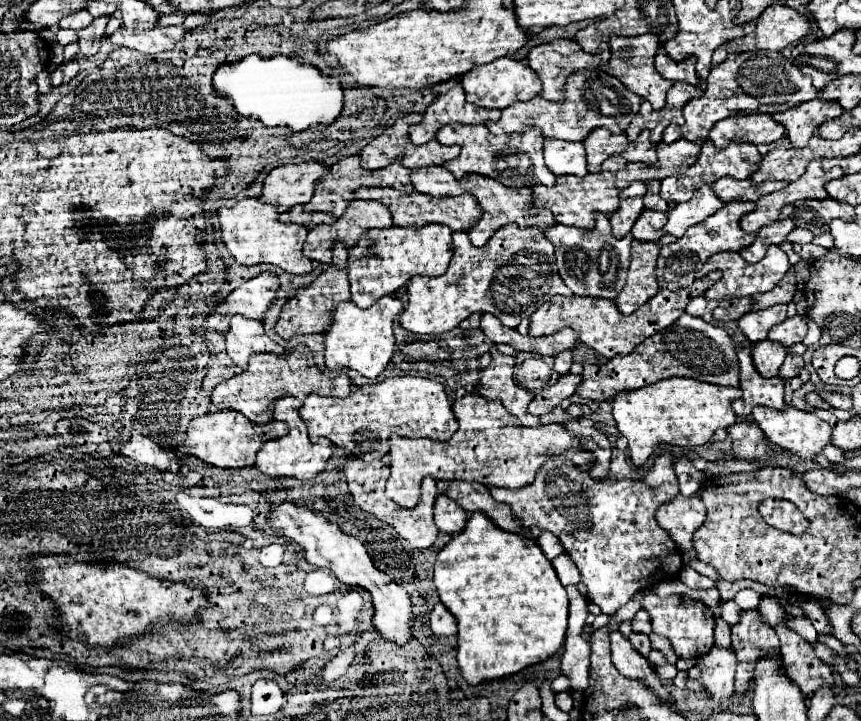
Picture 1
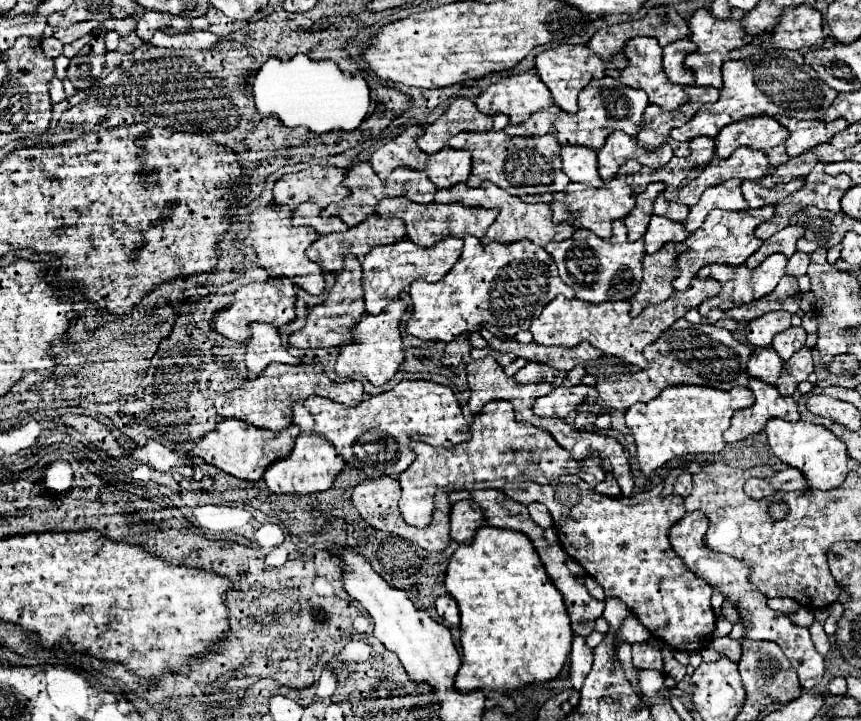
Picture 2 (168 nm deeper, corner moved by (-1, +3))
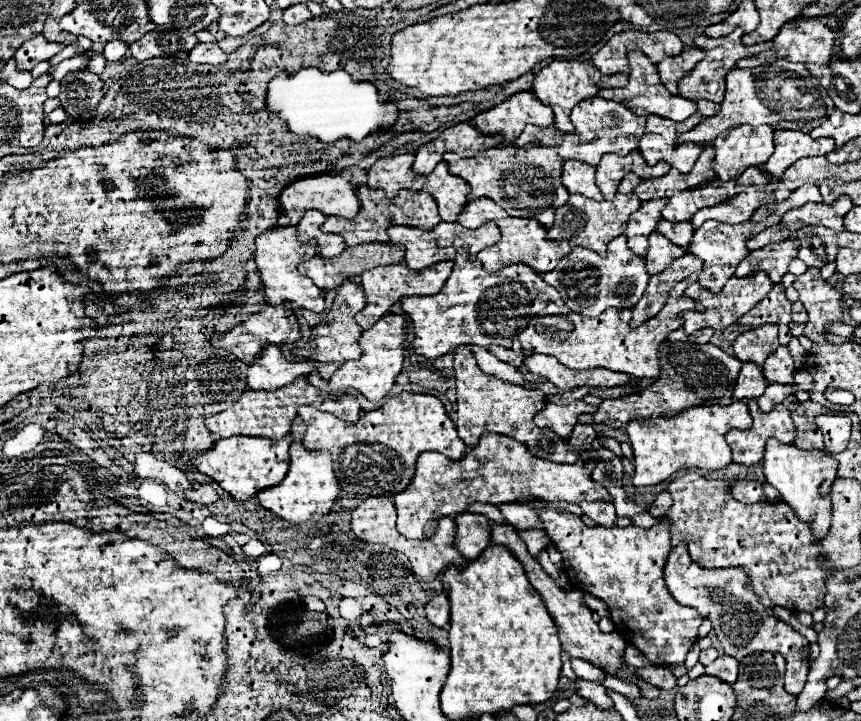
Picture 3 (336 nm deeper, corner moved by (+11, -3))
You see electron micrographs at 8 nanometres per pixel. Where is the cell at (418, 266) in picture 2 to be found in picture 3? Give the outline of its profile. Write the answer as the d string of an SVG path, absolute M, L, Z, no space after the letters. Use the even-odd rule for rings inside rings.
M440 261L436 265L424 267L424 269L408 269L408 265L404 263L392 263L392 265L380 265L374 269L368 269L362 273L362 289L364 289L364 297L366 297L366 307L356 313L356 323L362 329L370 329L376 319L380 319L384 313L390 311L390 307L400 301L406 295L434 295L438 293L446 279L450 277L450 271L454 267L454 261Z

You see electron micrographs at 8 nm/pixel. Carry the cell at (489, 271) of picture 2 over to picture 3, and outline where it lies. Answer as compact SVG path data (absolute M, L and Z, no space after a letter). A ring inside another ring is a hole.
M460 249L454 259L452 275L444 289L436 295L404 297L402 309L408 313L414 327L414 341L410 349L428 359L436 359L460 345L502 345L510 347L512 341L526 329L530 317L546 309L548 301L564 305L564 299L556 289L542 281L526 263L508 265L496 273L488 273L480 261L470 261L468 253Z

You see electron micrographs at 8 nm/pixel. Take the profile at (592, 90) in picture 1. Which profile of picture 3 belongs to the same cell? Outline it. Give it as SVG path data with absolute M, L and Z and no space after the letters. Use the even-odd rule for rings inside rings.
M586 97L586 101L580 101L572 109L572 123L574 123L574 133L562 133L554 125L550 127L536 127L536 125L526 125L524 131L514 139L516 147L528 147L528 145L552 145L552 147L562 147L566 153L562 153L564 159L576 159L584 161L588 165L598 165L600 157L606 153L618 153L626 155L638 147L638 141L644 133L646 119L638 117L632 113L628 107L616 101L608 101L602 97Z

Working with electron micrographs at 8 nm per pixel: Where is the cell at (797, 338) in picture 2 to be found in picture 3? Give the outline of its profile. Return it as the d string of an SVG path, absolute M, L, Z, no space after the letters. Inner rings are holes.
M780 345L772 357L768 357L762 365L764 377L770 383L794 383L794 359L786 345Z

